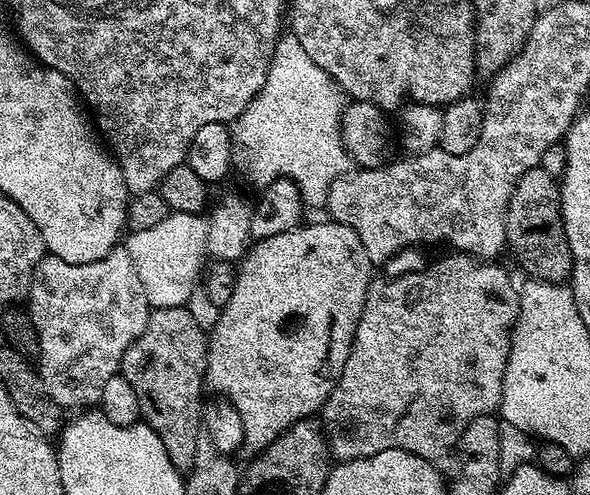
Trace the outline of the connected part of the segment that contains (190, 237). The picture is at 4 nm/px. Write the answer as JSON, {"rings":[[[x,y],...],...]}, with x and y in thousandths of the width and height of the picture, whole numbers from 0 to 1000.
{"rings":[[[286,426],[285,436],[268,448],[268,457],[254,465],[234,465],[215,479],[214,499],[227,529],[227,545],[234,545],[234,570],[241,570],[241,586],[247,586],[253,624],[310,622],[320,612],[319,604],[331,582],[334,588],[342,558],[351,479],[353,446],[344,434],[293,426]]]}

